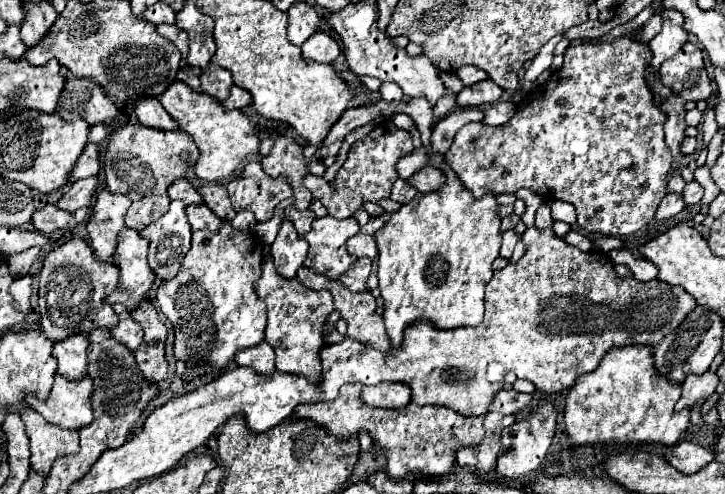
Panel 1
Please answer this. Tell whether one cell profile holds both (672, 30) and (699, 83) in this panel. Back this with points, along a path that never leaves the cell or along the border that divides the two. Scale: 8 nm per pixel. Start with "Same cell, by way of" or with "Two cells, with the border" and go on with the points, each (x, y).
Two cells, with the border (658, 78), (660, 66), (666, 60), (669, 60), (670, 58), (672, 58), (672, 56), (675, 56), (678, 52), (680, 52), (682, 46), (689, 42)

